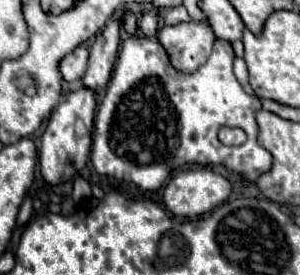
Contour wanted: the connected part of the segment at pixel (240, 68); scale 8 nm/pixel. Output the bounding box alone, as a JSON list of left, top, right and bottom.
[233,57,254,95]

